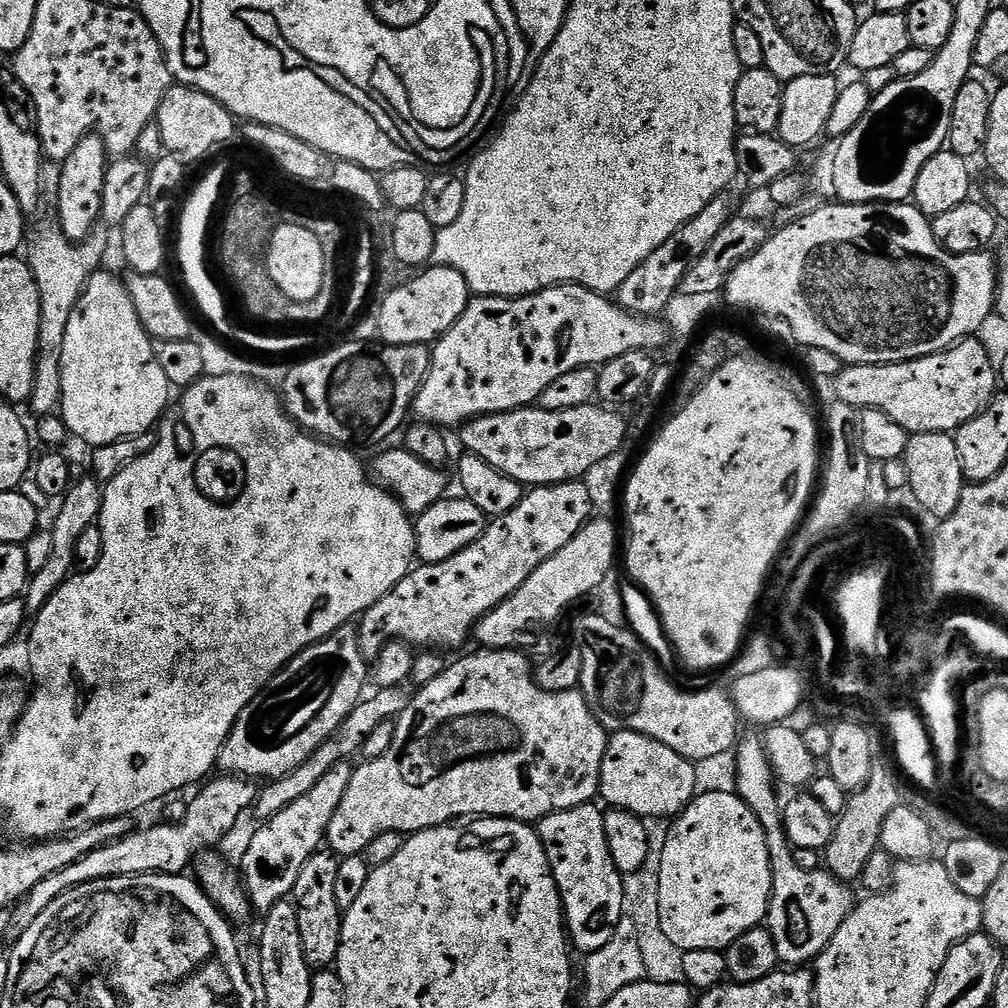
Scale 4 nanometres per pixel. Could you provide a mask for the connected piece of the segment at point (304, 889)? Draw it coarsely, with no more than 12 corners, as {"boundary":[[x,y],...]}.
{"boundary":[[321,850],[298,874],[291,901],[313,970],[335,965],[342,910],[340,860]]}

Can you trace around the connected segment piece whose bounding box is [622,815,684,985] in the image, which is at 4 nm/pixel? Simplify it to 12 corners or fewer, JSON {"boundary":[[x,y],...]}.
{"boundary":[[667,816],[641,817],[646,861],[623,875],[645,977],[681,983],[684,952],[661,928],[658,897]]}

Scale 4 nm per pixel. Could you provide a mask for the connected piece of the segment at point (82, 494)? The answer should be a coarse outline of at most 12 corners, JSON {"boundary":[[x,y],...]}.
{"boundary":[[77,479],[50,525],[54,547],[28,581],[40,612],[73,575],[74,546],[99,521],[101,481]]}

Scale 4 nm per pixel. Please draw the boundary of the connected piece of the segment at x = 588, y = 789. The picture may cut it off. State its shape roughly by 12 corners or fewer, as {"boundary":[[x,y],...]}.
{"boundary":[[523,651],[413,695],[326,844],[600,795],[609,733]]}

